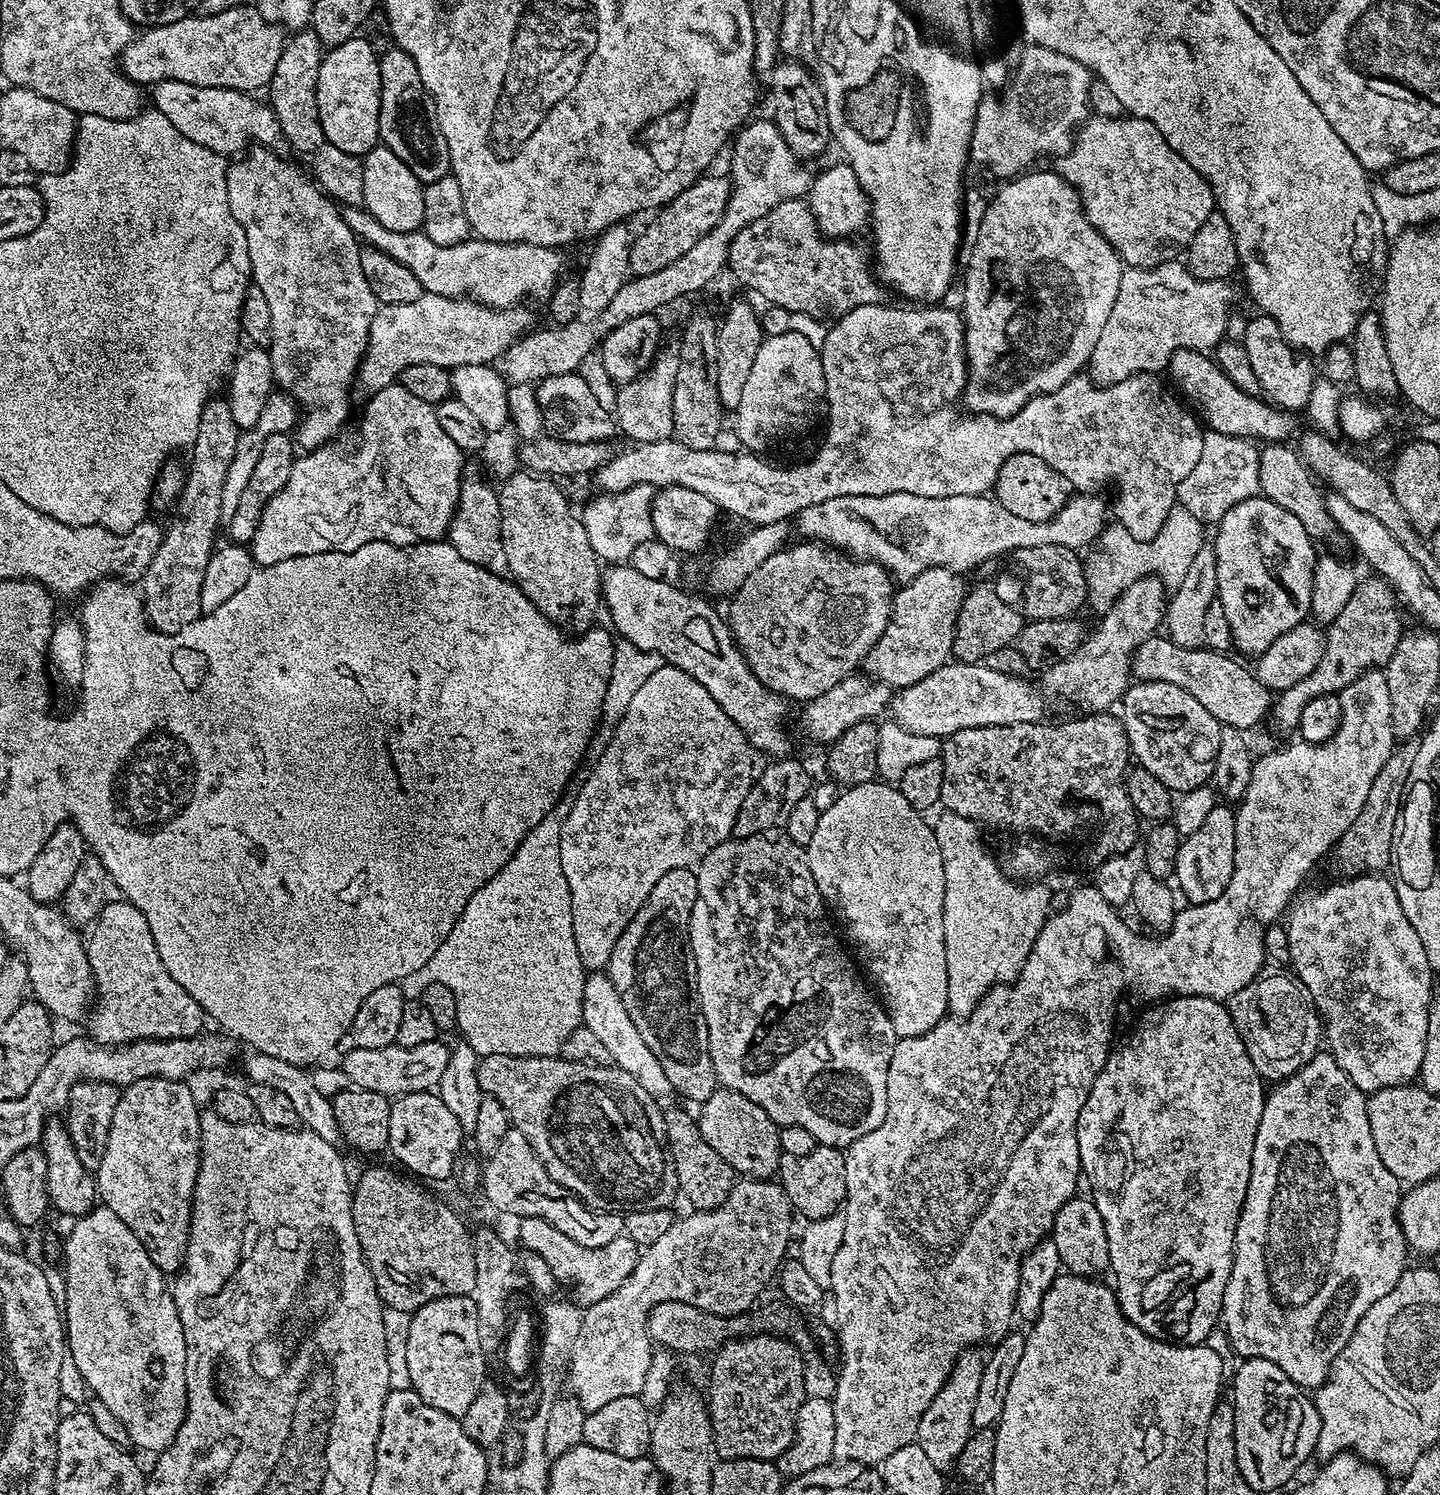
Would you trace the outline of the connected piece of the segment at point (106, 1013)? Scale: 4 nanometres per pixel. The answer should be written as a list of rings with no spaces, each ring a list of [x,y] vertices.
[[[123,898],[109,899],[90,931],[92,933],[86,936],[86,947],[95,996],[86,1021],[87,1035],[97,1045],[119,1046],[132,1044],[135,1040],[191,1040],[205,1031],[204,1011],[186,990],[182,990],[182,986],[178,986],[178,982],[174,982],[174,978],[170,978],[170,970],[162,966],[158,946],[154,946],[154,934],[150,934],[150,924],[138,906]]]

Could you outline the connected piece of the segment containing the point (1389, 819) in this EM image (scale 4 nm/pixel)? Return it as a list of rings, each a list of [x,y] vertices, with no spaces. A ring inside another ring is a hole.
[[[1409,738],[1399,741],[1393,747],[1390,758],[1386,758],[1386,766],[1378,770],[1374,783],[1370,786],[1370,794],[1366,794],[1366,806],[1362,806],[1358,818],[1354,818],[1354,826],[1342,834],[1336,844],[1336,868],[1344,878],[1365,874],[1380,874],[1387,864],[1393,863],[1392,845],[1396,842],[1396,829],[1400,822],[1400,809],[1404,802],[1404,794],[1408,791],[1410,766],[1414,766],[1414,758],[1418,754],[1419,739]]]

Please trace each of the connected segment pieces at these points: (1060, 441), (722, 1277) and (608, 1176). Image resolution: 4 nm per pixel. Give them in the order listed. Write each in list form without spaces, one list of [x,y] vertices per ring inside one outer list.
[[[888,302],[878,304],[867,304],[866,306],[858,306],[854,310],[844,313],[835,321],[836,325],[829,330],[824,336],[824,344],[819,345],[820,361],[822,362],[822,370],[826,378],[826,408],[832,411],[832,417],[828,420],[828,429],[824,432],[824,441],[820,444],[820,449],[813,454],[812,460],[808,460],[805,464],[800,464],[797,468],[771,468],[766,461],[760,460],[759,455],[753,454],[747,450],[735,450],[736,452],[720,452],[716,448],[710,450],[690,450],[690,446],[682,446],[682,442],[678,442],[674,438],[663,440],[662,442],[646,442],[645,444],[633,443],[632,448],[628,448],[625,452],[617,451],[611,462],[606,466],[602,466],[594,473],[594,480],[601,493],[611,494],[613,492],[621,492],[627,488],[633,488],[639,484],[649,484],[653,490],[659,490],[666,486],[686,486],[686,490],[698,490],[698,494],[706,494],[706,498],[710,498],[710,502],[714,502],[721,510],[721,513],[732,516],[737,516],[740,520],[745,520],[746,525],[755,526],[766,523],[791,521],[802,510],[806,510],[806,506],[814,506],[818,502],[826,502],[826,498],[842,498],[843,496],[881,496],[882,494],[894,494],[901,492],[902,494],[922,494],[922,498],[950,498],[951,496],[961,496],[962,494],[970,494],[971,496],[983,496],[991,493],[996,486],[998,478],[998,470],[1002,470],[1002,462],[1006,462],[1006,458],[1010,458],[1019,452],[1026,454],[1034,454],[1034,458],[1042,458],[1042,462],[1046,462],[1050,466],[1054,466],[1054,470],[1058,470],[1058,474],[1065,476],[1073,489],[1080,494],[1092,494],[1097,490],[1104,490],[1107,484],[1113,484],[1114,487],[1120,488],[1120,497],[1116,500],[1116,508],[1114,504],[1115,519],[1126,528],[1136,539],[1152,540],[1156,534],[1162,530],[1163,524],[1166,522],[1167,516],[1172,508],[1177,507],[1178,501],[1176,491],[1182,482],[1182,478],[1186,478],[1186,474],[1190,474],[1190,470],[1194,470],[1194,465],[1198,462],[1199,456],[1202,454],[1202,438],[1205,434],[1205,429],[1202,427],[1201,421],[1185,405],[1179,404],[1170,393],[1164,389],[1164,384],[1156,374],[1136,375],[1126,378],[1117,384],[1106,385],[1100,387],[1091,379],[1088,374],[1077,374],[1071,376],[1062,386],[1058,386],[1058,390],[1047,392],[1045,396],[1036,396],[1030,402],[1026,402],[1026,406],[1022,410],[1018,410],[1012,416],[1003,418],[998,416],[981,416],[979,414],[963,414],[960,416],[961,409],[958,405],[961,403],[964,394],[964,383],[968,381],[968,362],[964,355],[964,321],[961,313],[956,312],[952,308],[940,308],[944,306],[904,306],[908,308],[891,308]]]
[[[740,1178],[735,1181],[730,1194],[726,1198],[726,1202],[722,1202],[722,1206],[718,1206],[709,1212],[689,1211],[689,1216],[673,1219],[670,1230],[666,1230],[666,1234],[661,1234],[658,1242],[654,1242],[650,1247],[643,1249],[640,1253],[639,1260],[636,1261],[634,1270],[624,1282],[622,1286],[618,1286],[616,1290],[610,1293],[606,1298],[602,1298],[596,1304],[589,1304],[583,1309],[584,1317],[579,1317],[578,1323],[574,1328],[572,1338],[572,1348],[569,1349],[566,1359],[566,1370],[568,1366],[568,1384],[572,1387],[571,1395],[574,1399],[584,1407],[585,1413],[594,1410],[602,1410],[602,1406],[606,1406],[609,1402],[614,1402],[614,1398],[626,1398],[627,1396],[640,1396],[644,1390],[646,1382],[646,1374],[652,1365],[652,1357],[654,1355],[654,1345],[648,1336],[648,1315],[654,1306],[658,1306],[658,1302],[686,1302],[690,1306],[698,1306],[698,1310],[709,1312],[710,1314],[718,1314],[719,1316],[739,1316],[747,1313],[753,1307],[752,1303],[760,1296],[760,1291],[772,1284],[774,1277],[780,1270],[781,1264],[786,1260],[784,1251],[788,1248],[788,1239],[792,1236],[792,1216],[794,1217],[794,1209],[788,1195],[784,1193],[784,1189],[779,1183],[772,1180],[754,1180],[751,1178]]]
[[[490,1054],[489,1056],[479,1057],[476,1074],[481,1093],[493,1096],[502,1106],[502,1110],[506,1110],[509,1125],[520,1131],[525,1136],[526,1142],[530,1142],[530,1146],[537,1158],[542,1162],[546,1174],[550,1174],[550,1178],[554,1182],[558,1182],[558,1186],[570,1190],[572,1195],[577,1196],[583,1202],[585,1208],[593,1212],[615,1212],[619,1210],[621,1213],[625,1213],[634,1210],[672,1208],[675,1205],[675,1200],[678,1200],[678,1189],[674,1162],[671,1161],[667,1136],[664,1130],[664,1113],[661,1106],[656,1105],[659,1103],[653,1096],[646,1094],[646,1090],[642,1090],[642,1086],[638,1086],[638,1082],[634,1082],[634,1078],[630,1078],[630,1074],[626,1074],[626,1070],[615,1066],[599,1068],[598,1066],[566,1062],[560,1059],[559,1055],[511,1056],[510,1054]]]

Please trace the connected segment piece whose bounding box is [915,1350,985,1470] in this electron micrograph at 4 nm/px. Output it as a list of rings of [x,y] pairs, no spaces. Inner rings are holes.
[[[968,1350],[956,1361],[948,1380],[934,1394],[934,1402],[926,1406],[922,1418],[918,1422],[918,1434],[915,1443],[926,1450],[926,1455],[930,1457],[930,1462],[942,1470],[948,1470],[956,1463],[956,1457],[962,1453],[962,1448],[966,1446],[967,1439],[972,1436],[974,1427],[972,1417],[975,1406],[975,1398],[978,1397],[979,1382],[982,1380],[985,1357],[979,1356],[979,1351]]]

